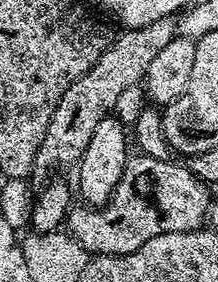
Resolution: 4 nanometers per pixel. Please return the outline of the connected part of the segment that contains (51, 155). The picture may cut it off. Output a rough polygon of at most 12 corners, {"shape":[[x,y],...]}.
{"shape":[[168,16],[112,37],[67,86],[34,181],[76,165],[95,126],[173,40]]}

